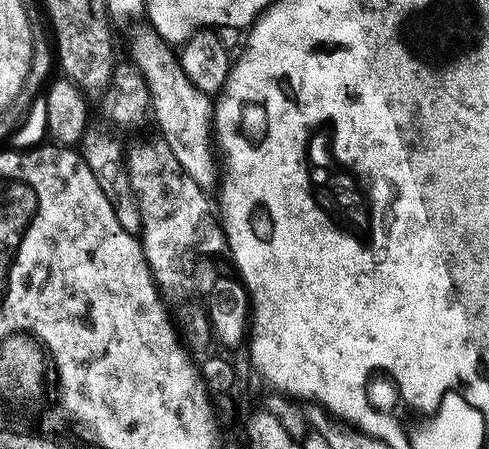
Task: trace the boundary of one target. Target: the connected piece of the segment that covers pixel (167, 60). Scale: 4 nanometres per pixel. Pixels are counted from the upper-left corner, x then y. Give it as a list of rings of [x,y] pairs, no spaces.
[[[153,30],[140,32],[133,38],[130,60],[148,86],[151,96],[150,112],[156,115],[156,124],[164,135],[161,136],[162,143],[171,150],[174,158],[178,158],[178,166],[182,166],[182,170],[186,170],[186,174],[190,174],[190,178],[194,178],[200,188],[211,190],[216,184],[216,164],[218,168],[212,131],[213,101],[190,82],[173,45],[167,44]]]

